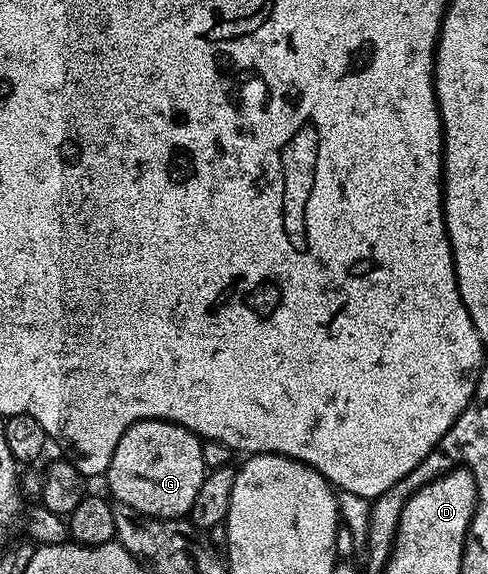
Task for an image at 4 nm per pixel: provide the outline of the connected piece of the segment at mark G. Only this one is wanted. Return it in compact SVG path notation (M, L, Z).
M146 420L134 422L115 444L115 456L107 471L108 493L120 505L152 518L179 518L188 515L207 467L201 451L202 439L175 422Z

